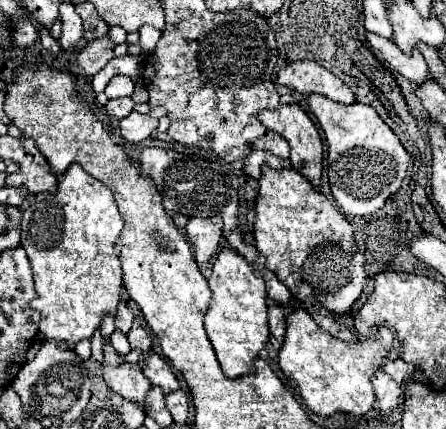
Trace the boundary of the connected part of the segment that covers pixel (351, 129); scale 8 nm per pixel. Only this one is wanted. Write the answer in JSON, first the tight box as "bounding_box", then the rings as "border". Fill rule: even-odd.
{"bounding_box":[307,94,411,216],"border":[[[311,94],[307,98],[307,104],[325,132],[327,162],[329,162],[327,176],[329,176],[329,186],[331,186],[331,192],[333,192],[339,208],[351,216],[359,216],[359,214],[369,216],[369,214],[377,212],[379,208],[383,208],[387,198],[393,196],[401,188],[401,182],[406,177],[407,166],[411,160],[409,152],[403,148],[399,138],[379,118],[379,114],[373,108],[369,108],[367,104],[357,104],[357,102],[355,104],[339,104],[339,102],[333,102],[321,94]]]}

